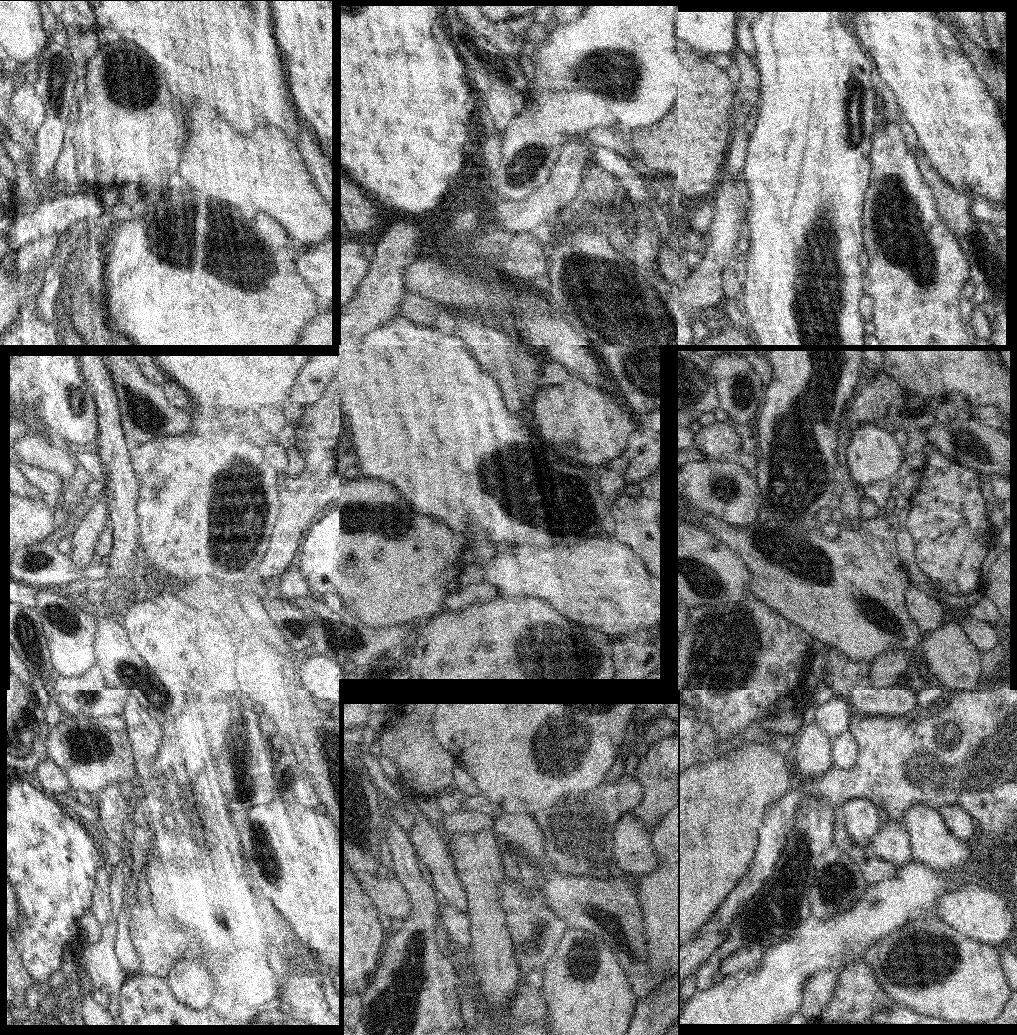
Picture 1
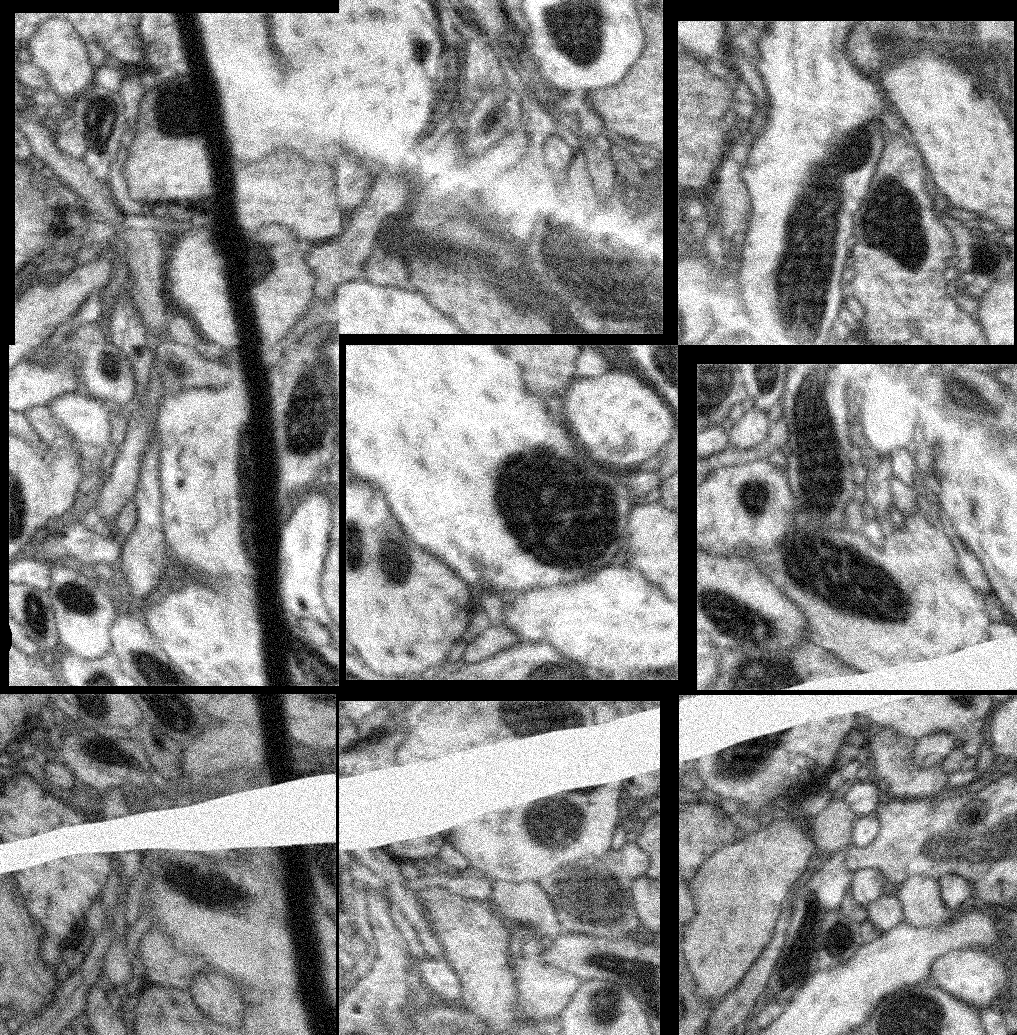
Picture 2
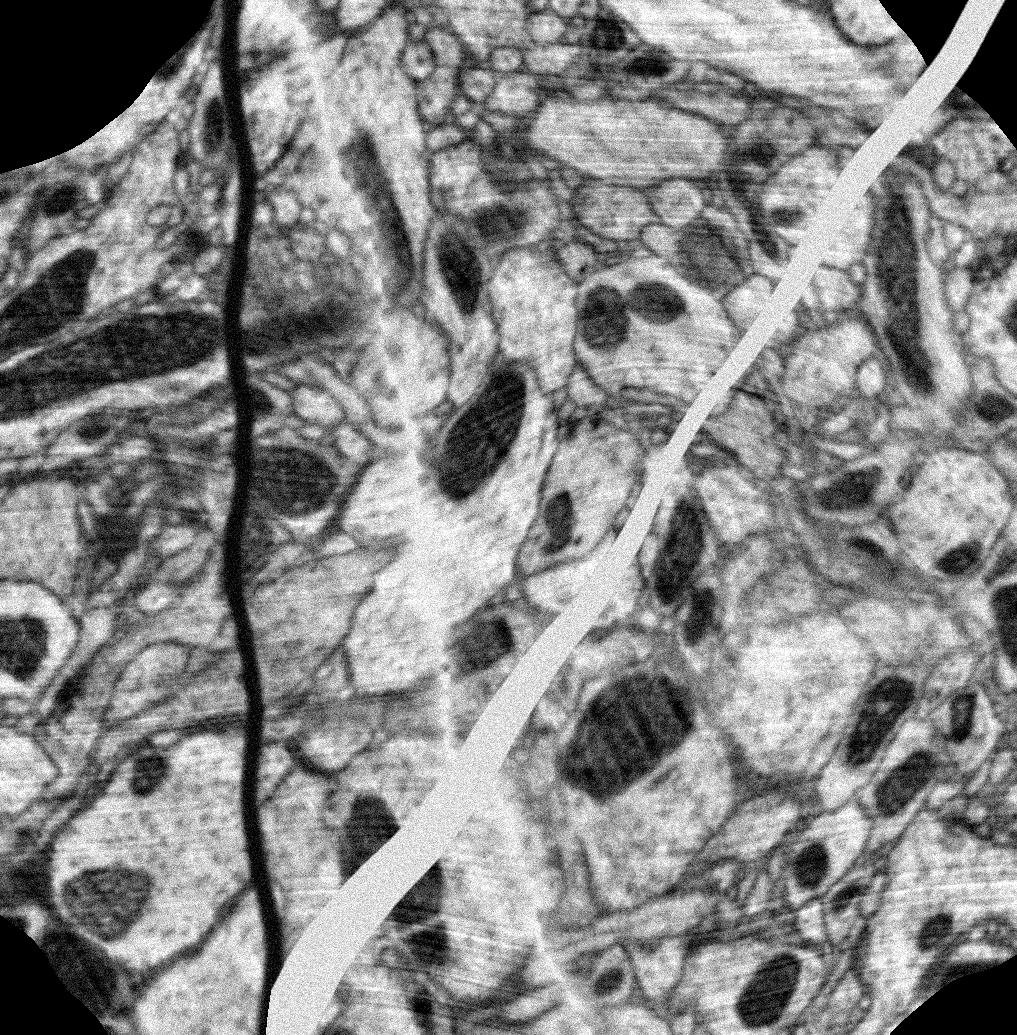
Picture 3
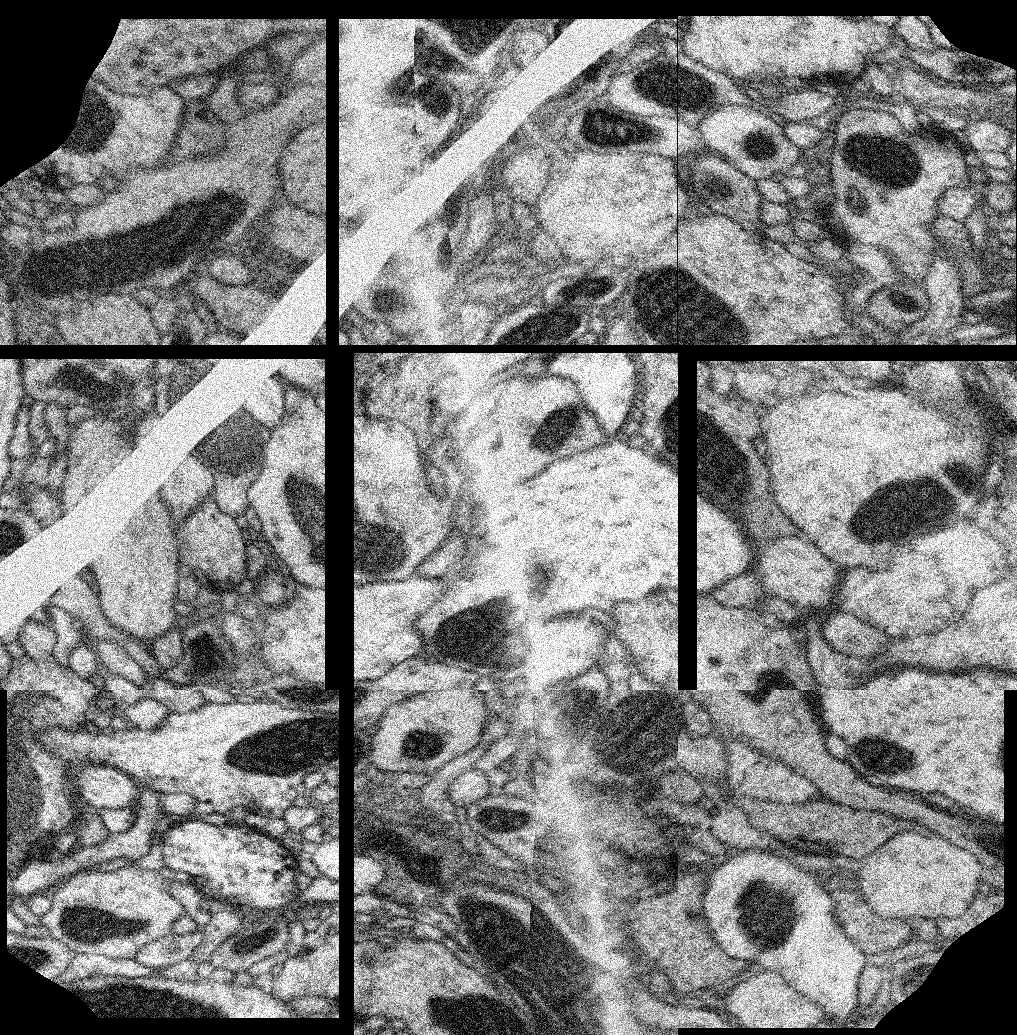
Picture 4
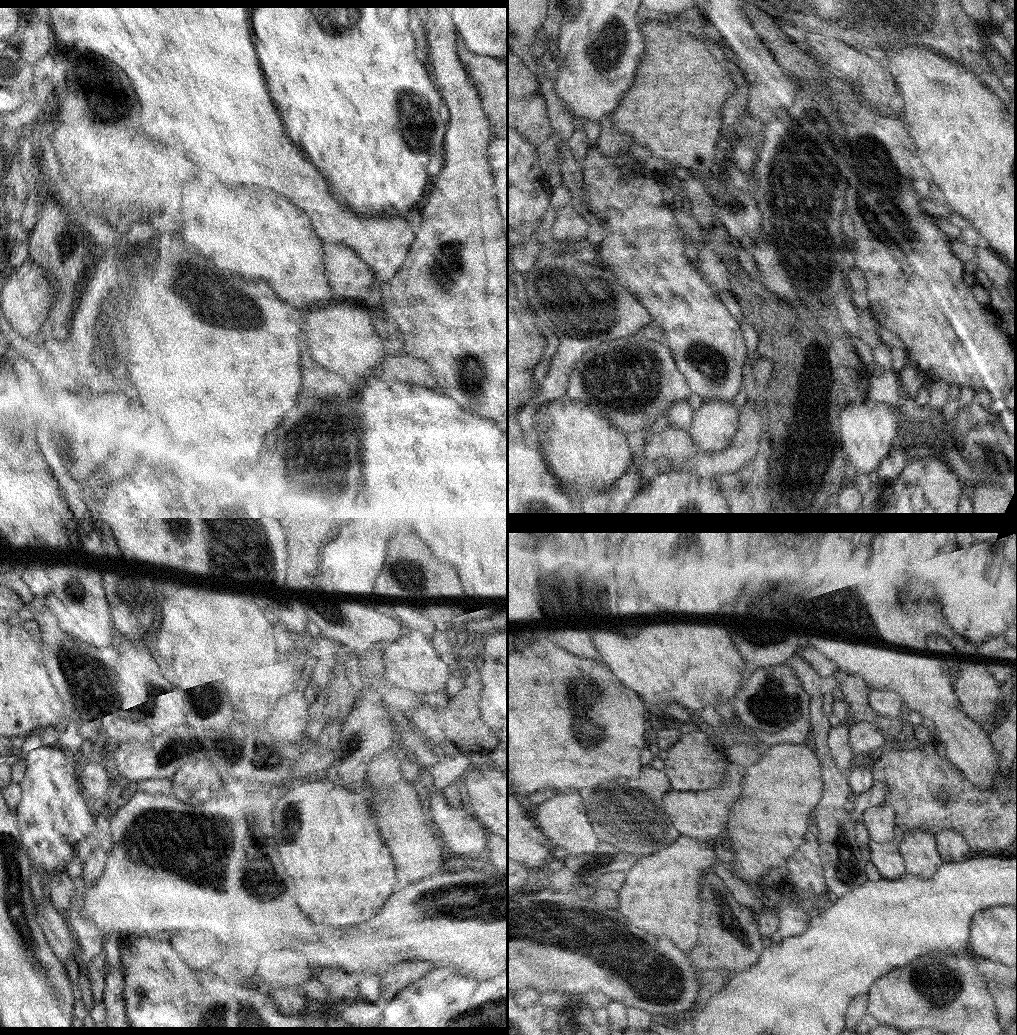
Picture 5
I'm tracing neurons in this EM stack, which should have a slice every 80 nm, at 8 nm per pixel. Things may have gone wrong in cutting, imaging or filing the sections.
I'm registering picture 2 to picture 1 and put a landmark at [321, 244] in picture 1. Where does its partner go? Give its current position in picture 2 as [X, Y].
[323, 237]

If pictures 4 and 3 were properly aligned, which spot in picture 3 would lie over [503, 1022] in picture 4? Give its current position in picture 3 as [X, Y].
[49, 319]

